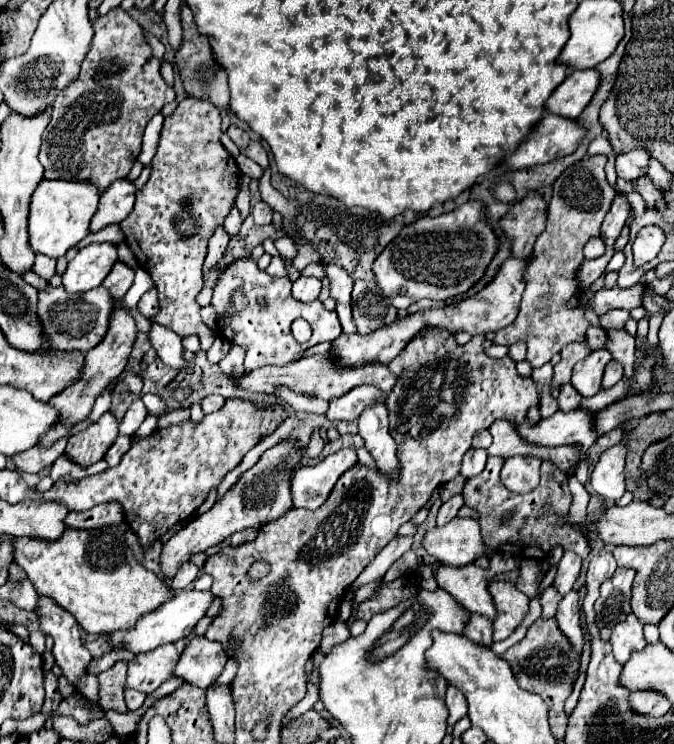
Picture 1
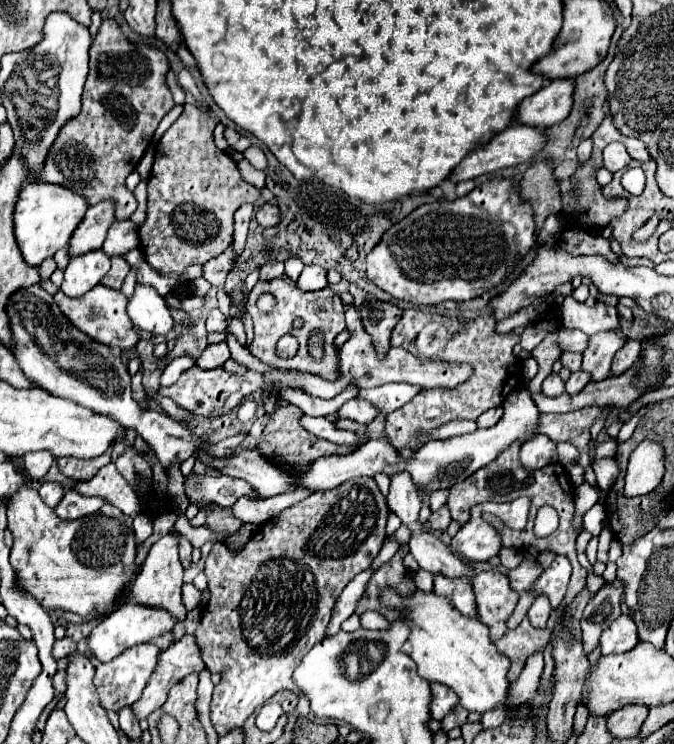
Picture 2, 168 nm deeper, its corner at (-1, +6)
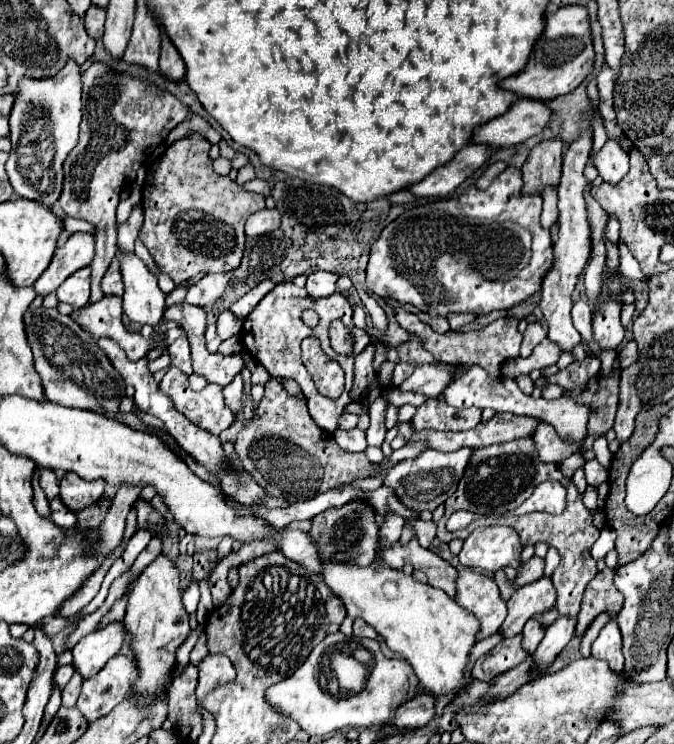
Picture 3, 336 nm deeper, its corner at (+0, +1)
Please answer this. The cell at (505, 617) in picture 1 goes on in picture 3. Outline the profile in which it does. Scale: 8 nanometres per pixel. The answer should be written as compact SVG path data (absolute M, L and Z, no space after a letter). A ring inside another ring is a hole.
M459 569L455 601L479 619L481 631L477 633L477 641L497 633L507 617L507 605L499 595L497 583L471 569Z

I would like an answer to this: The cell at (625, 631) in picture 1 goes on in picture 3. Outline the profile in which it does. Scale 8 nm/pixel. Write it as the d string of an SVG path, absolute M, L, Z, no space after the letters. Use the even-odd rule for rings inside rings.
M609 621L599 637L593 643L593 657L595 659L605 659L609 663L609 667L613 667L613 671L621 671L623 669L623 651L621 651L621 631L613 621Z

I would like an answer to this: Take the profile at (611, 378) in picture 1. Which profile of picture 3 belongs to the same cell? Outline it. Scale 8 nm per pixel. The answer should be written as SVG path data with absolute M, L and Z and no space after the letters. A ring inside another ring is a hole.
M629 341L621 351L619 351L619 365L625 369L625 367L629 367L631 363L635 363L637 361L637 343L635 341Z

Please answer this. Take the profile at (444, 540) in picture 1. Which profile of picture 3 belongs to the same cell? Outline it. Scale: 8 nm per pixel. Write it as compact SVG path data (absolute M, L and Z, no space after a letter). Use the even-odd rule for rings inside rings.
M477 527L463 545L459 561L463 567L495 573L505 567L521 569L521 539L513 527Z

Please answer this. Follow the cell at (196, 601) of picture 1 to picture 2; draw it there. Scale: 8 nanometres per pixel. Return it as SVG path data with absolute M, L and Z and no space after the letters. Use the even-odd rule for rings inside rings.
M128 602L128 604L120 606L116 612L112 612L110 618L100 620L100 624L90 632L88 648L100 662L108 662L114 656L122 654L130 646L144 644L144 642L150 642L150 640L166 634L166 632L172 632L176 622L178 620L172 614L168 614L168 610L142 606L142 604L136 604L136 602Z

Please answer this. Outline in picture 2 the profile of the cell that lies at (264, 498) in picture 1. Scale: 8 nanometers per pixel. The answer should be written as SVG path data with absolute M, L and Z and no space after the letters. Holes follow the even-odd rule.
M166 534L162 536L148 552L138 580L132 584L132 600L138 604L146 604L146 606L160 606L166 608L170 614L174 614L178 620L186 618L186 608L182 604L182 596L180 596L180 588L182 588L182 564L178 560L178 536L176 534Z

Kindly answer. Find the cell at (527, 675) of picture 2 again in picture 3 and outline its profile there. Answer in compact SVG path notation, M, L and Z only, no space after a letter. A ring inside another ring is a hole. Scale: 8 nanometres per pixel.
M559 615L547 629L545 629L545 637L541 641L541 645L537 647L537 651L533 653L533 661L539 669L549 667L555 657L563 651L563 647L571 641L573 631L575 631L575 619L569 619L567 615Z

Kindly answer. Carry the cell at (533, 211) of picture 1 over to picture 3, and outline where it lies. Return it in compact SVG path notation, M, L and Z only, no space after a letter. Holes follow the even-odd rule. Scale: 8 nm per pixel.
M545 139L535 145L523 165L523 191L529 195L541 195L545 185L559 185L563 161L561 139Z

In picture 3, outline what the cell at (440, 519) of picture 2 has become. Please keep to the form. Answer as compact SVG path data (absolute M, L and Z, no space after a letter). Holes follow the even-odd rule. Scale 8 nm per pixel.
M417 519L417 523L413 527L415 527L415 533L417 533L419 545L427 549L431 545L431 541L435 539L435 529L437 529L435 523L433 521L421 521L421 519Z

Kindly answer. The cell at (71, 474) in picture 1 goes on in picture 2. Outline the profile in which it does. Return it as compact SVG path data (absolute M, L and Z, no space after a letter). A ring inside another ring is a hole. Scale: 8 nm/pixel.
M112 462L108 466L104 466L102 470L98 470L98 474L94 478L90 478L90 482L76 482L74 488L82 496L104 498L112 506L120 508L126 516L134 518L140 512L138 496L134 494L132 486L122 478L122 474L118 474L118 470Z

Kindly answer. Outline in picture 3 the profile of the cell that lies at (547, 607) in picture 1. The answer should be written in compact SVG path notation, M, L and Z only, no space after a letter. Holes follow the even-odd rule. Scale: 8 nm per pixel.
M529 619L529 621L525 623L521 635L523 635L523 647L525 647L525 651L533 653L533 651L539 647L539 643L541 643L541 639L543 639L543 635L545 635L545 629L543 629L543 625L541 625L539 621Z

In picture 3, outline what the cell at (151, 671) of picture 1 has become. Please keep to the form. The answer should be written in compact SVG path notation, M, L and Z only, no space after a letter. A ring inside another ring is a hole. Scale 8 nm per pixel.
M115 655L95 677L83 681L77 709L87 717L89 723L105 717L117 703L121 703L121 699L129 695L135 679L135 661L125 655Z

